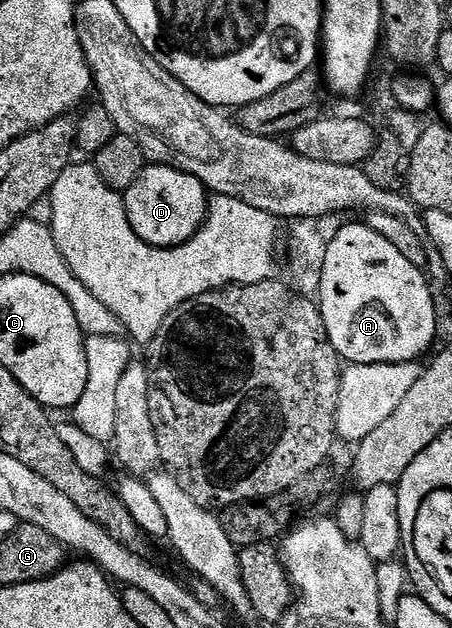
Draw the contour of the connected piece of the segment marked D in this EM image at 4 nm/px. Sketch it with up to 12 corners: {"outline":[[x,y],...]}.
{"outline":[[146,164],[124,190],[135,235],[187,243],[205,221],[204,183]]}

